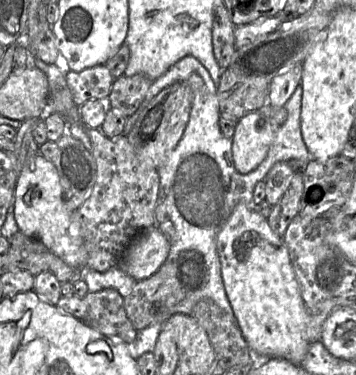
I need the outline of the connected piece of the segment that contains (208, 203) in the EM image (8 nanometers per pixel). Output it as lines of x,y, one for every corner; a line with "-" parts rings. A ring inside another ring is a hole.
185,56
171,66
149,87
143,104
150,102
161,90
175,83
184,82
192,91
192,105
184,133
164,165
157,169
159,175
158,202
161,202
176,230
175,241
171,243
171,254
183,250
197,250
203,256
209,269
208,280
201,290
191,295
202,295
213,300
229,315
234,315
226,295
221,274
221,263
217,251
217,235
227,222
235,206
243,202
253,211
259,212
254,202
253,191
257,182
266,178
272,166
278,162
310,161
311,155
301,134
302,87
299,84
284,108
287,119
275,130
272,144
266,158
253,171
240,174
234,166
232,139
222,135
219,128
219,103
217,88
206,68
193,56

